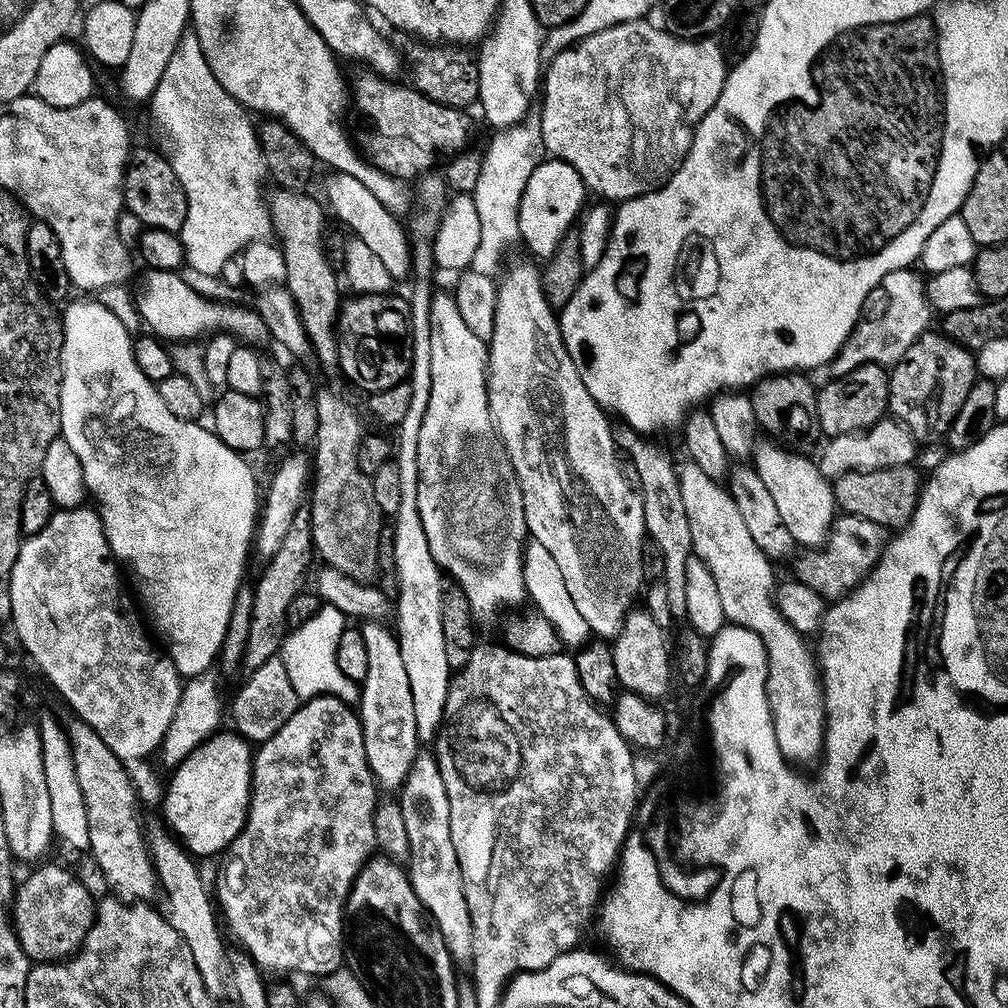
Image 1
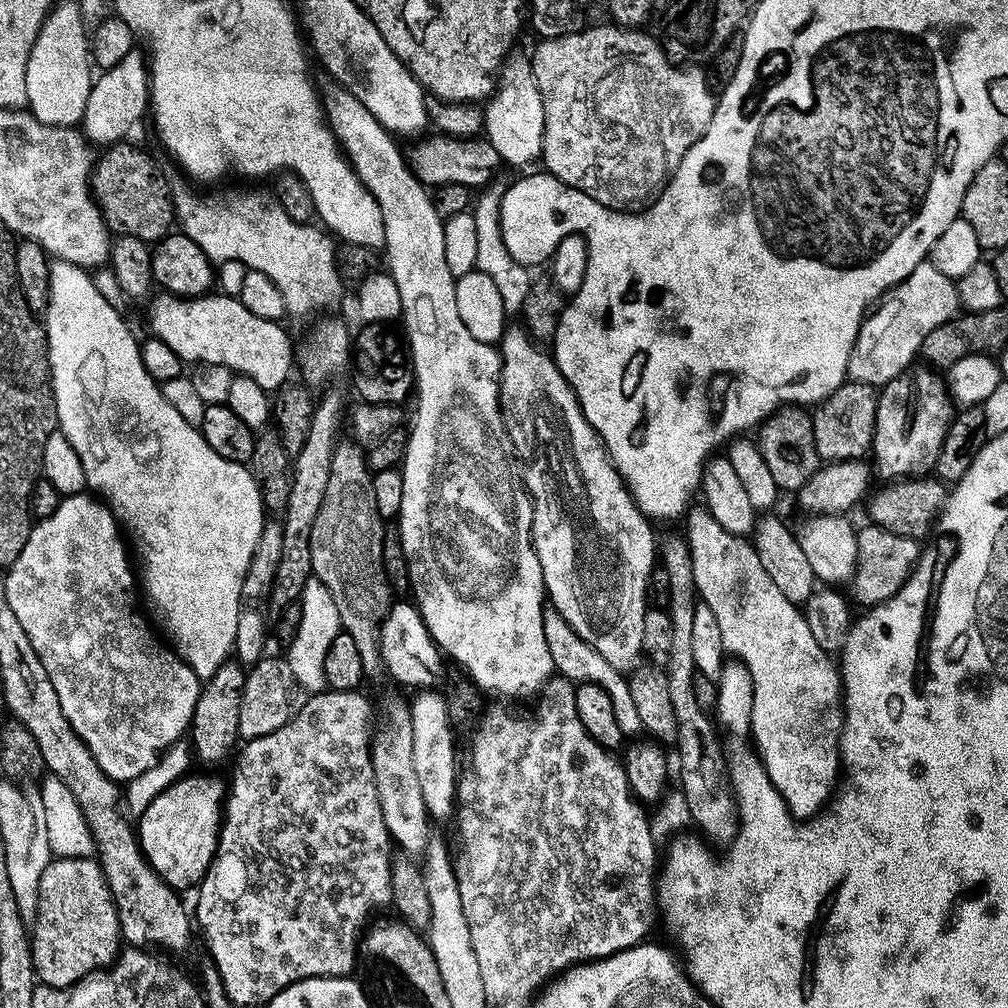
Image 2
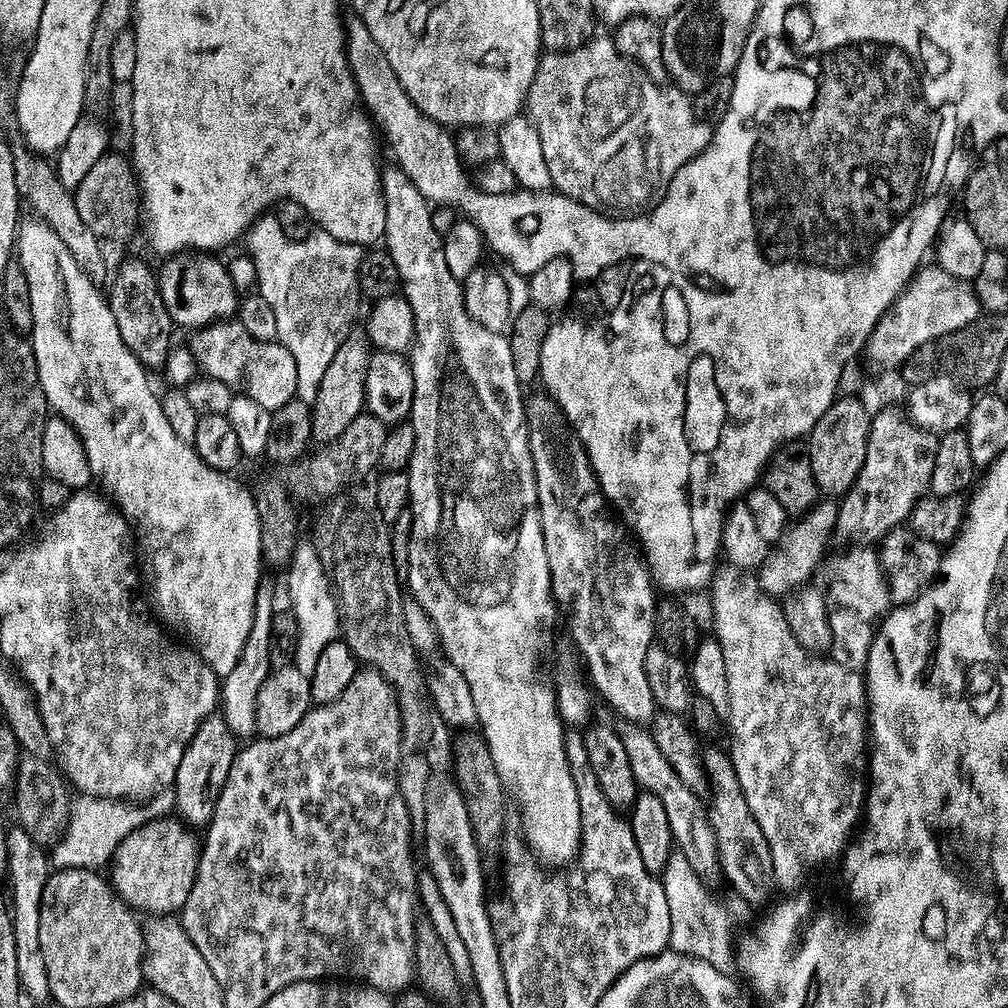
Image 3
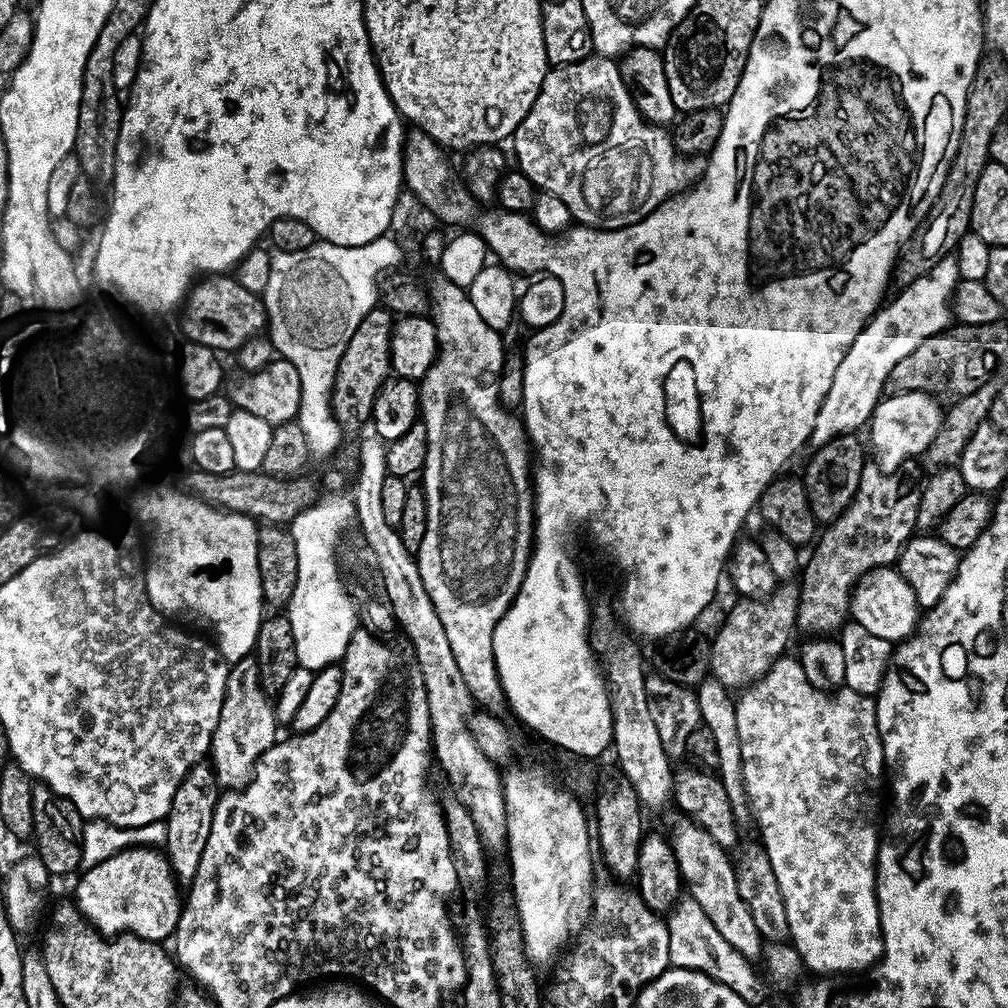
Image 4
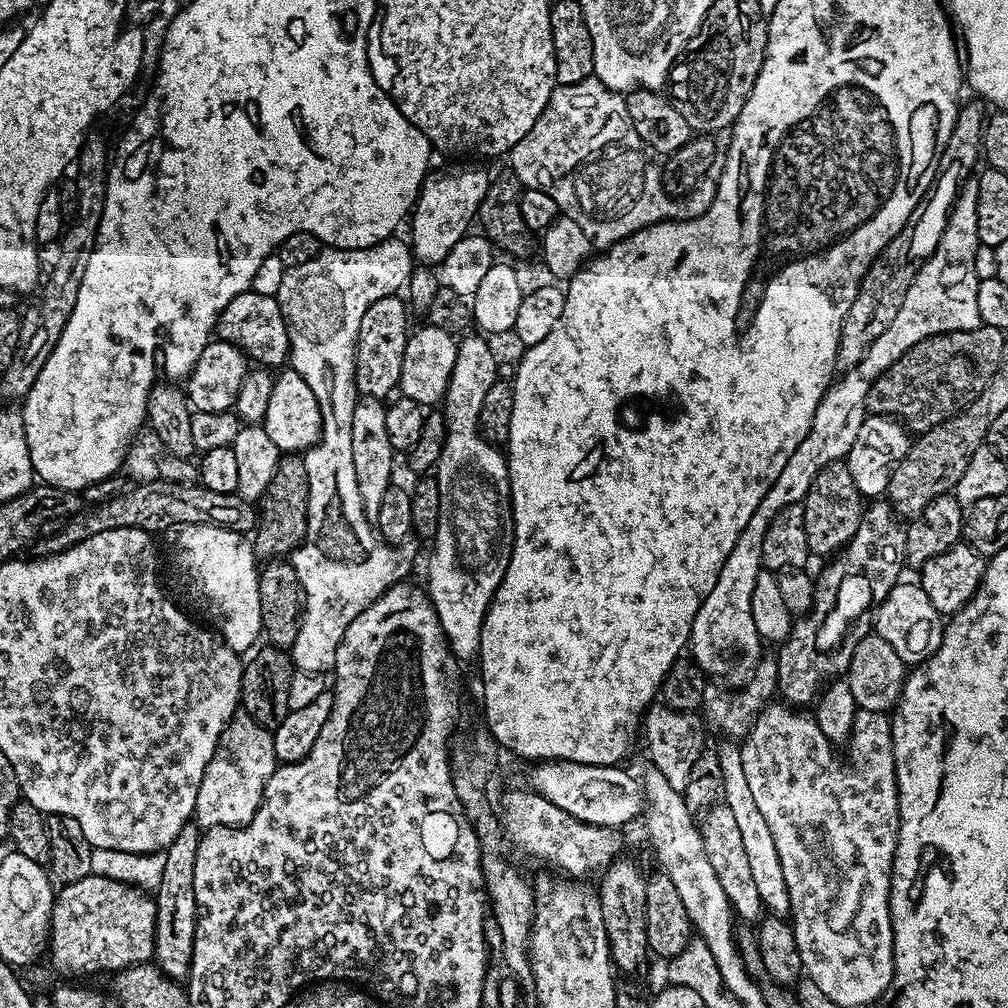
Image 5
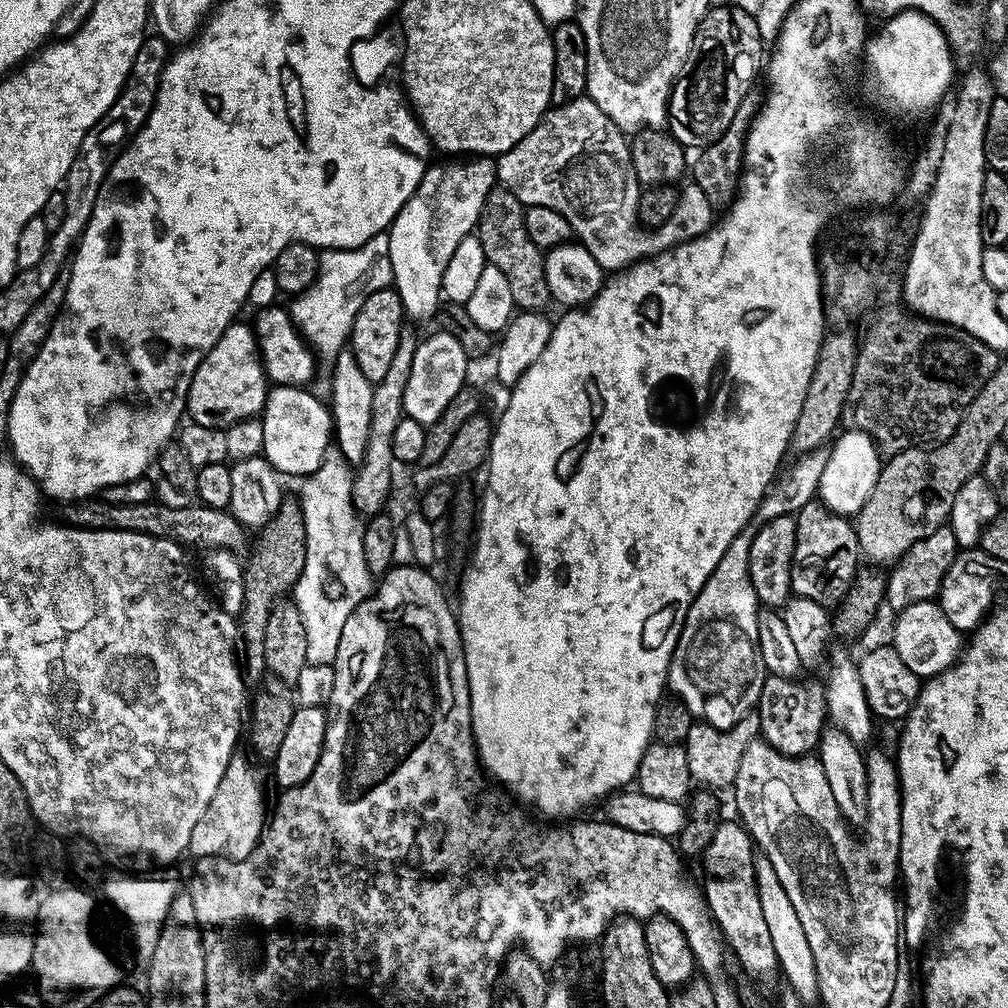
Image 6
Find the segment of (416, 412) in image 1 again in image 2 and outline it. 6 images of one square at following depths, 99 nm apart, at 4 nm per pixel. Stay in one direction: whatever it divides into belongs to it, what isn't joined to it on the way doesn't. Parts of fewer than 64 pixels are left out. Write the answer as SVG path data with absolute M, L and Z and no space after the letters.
M430 688L417 691L414 696L409 703L414 769L430 818L436 822L446 819L449 821L455 813L458 763L456 764L454 752L454 725L449 718L447 697L441 691Z

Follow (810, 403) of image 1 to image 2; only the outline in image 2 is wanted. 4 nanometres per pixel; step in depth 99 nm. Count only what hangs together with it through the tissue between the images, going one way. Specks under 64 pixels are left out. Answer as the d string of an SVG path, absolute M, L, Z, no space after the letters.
M800 406L777 408L763 424L759 425L759 432L758 445L762 458L765 459L767 469L771 471L771 477L774 478L779 491L784 494L786 492L799 493L800 489L805 488L810 478L814 478L814 474L822 467L822 461L814 442L811 415Z

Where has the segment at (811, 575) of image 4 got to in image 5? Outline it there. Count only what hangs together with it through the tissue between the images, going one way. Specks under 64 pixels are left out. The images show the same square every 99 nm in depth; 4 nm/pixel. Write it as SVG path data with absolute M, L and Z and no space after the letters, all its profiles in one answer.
M873 504L873 508L865 507L854 538L825 563L829 564L820 577L815 577L812 607L793 623L780 656L775 657L778 692L789 705L811 705L829 681L847 673L854 646L870 632L869 617L867 620L864 615L881 604L901 579L900 567L906 564L905 525L894 515L891 504Z

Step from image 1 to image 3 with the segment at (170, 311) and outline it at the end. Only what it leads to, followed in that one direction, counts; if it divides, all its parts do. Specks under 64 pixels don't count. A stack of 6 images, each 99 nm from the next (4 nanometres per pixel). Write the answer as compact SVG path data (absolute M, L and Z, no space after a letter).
M237 320L220 321L195 331L191 336L193 338L188 342L188 347L199 369L209 379L218 380L235 393L254 399L271 412L295 399L297 366L294 356L279 341L257 341Z

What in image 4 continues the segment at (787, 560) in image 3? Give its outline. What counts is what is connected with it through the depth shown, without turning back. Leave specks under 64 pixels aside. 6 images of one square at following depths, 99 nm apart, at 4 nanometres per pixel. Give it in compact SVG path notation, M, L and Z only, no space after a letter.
M784 582L776 588L775 592L763 602L753 603L753 608L732 608L728 612L728 618L720 628L716 641L710 645L712 654L711 675L722 687L729 690L743 690L750 684L756 683L760 677L765 676L775 660L785 655L788 639L796 628L796 615L798 614L798 602L800 590L795 583Z

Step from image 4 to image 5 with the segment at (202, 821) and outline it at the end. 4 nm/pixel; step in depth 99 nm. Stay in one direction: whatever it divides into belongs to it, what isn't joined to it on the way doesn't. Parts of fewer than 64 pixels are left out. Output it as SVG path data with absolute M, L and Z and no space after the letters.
M189 822L170 842L170 846L163 849L164 865L162 866L162 878L154 890L156 902L156 955L154 963L174 981L184 982L188 979L188 971L192 965L192 947L194 946L194 934L196 933L196 899L194 898L194 862L198 858L198 846L200 845L201 829L195 823Z

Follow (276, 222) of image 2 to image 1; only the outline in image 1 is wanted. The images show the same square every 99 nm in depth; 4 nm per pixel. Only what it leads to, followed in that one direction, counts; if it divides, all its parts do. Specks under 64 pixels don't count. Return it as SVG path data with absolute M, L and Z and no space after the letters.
M192 30L185 31L170 62L166 62L166 70L162 70L162 78L158 78L158 86L151 94L151 104L152 120L168 142L167 160L172 164L174 174L186 194L186 220L178 235L184 247L187 267L199 273L217 275L218 262L233 259L252 240L263 240L272 232L272 215L268 212L266 191L260 185L266 180L266 169L257 125L252 125L253 117L249 109L222 90Z

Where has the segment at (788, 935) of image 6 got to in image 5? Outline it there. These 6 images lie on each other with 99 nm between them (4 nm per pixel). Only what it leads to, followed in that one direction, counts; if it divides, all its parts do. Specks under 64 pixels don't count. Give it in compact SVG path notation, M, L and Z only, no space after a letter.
M728 743L732 744L719 745L718 748L722 762L722 778L724 779L722 803L730 806L730 814L734 814L742 843L746 849L746 859L750 865L750 878L754 878L754 887L758 889L761 905L771 915L784 918L790 912L790 898L786 890L786 877L782 875L782 862L778 859L778 846L774 846L774 834L770 834L770 826L767 824L766 818L758 811L758 806L754 806L754 794L751 793L746 774L742 770L740 744Z

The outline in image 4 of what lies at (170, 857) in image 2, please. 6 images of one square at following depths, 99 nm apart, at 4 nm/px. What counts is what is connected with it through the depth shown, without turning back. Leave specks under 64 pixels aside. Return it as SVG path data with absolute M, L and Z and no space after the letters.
M152 846L126 848L93 869L83 870L81 876L76 884L74 903L80 915L101 936L111 938L127 934L164 942L175 933L180 921L182 892L163 851Z

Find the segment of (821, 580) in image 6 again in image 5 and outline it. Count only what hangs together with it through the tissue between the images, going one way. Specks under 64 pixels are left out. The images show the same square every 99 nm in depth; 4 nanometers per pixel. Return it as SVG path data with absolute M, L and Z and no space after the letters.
M844 460L827 464L820 471L818 478L810 482L810 490L805 494L802 503L809 553L813 557L824 556L823 558L839 553L850 542L850 538L854 538L866 507L860 491L854 486L854 478L850 478L850 470Z

